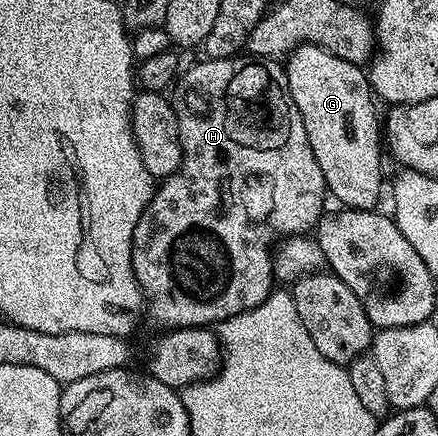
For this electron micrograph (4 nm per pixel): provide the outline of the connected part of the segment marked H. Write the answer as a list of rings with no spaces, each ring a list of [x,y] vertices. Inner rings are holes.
[[[238,55],[223,59],[201,59],[198,65],[187,69],[178,76],[175,88],[171,93],[173,110],[179,123],[181,165],[177,168],[176,173],[164,178],[154,188],[153,197],[147,203],[147,207],[135,227],[135,235],[131,243],[131,263],[135,271],[135,279],[141,285],[143,301],[147,306],[147,317],[150,317],[155,324],[162,325],[160,328],[165,331],[213,327],[229,317],[259,307],[259,303],[263,303],[269,298],[269,294],[275,288],[273,273],[275,246],[284,238],[308,234],[321,220],[327,209],[325,206],[327,190],[323,171],[319,171],[319,163],[315,163],[311,143],[307,143],[307,131],[303,127],[299,107],[295,107],[295,99],[291,99],[285,65],[277,59]]]

